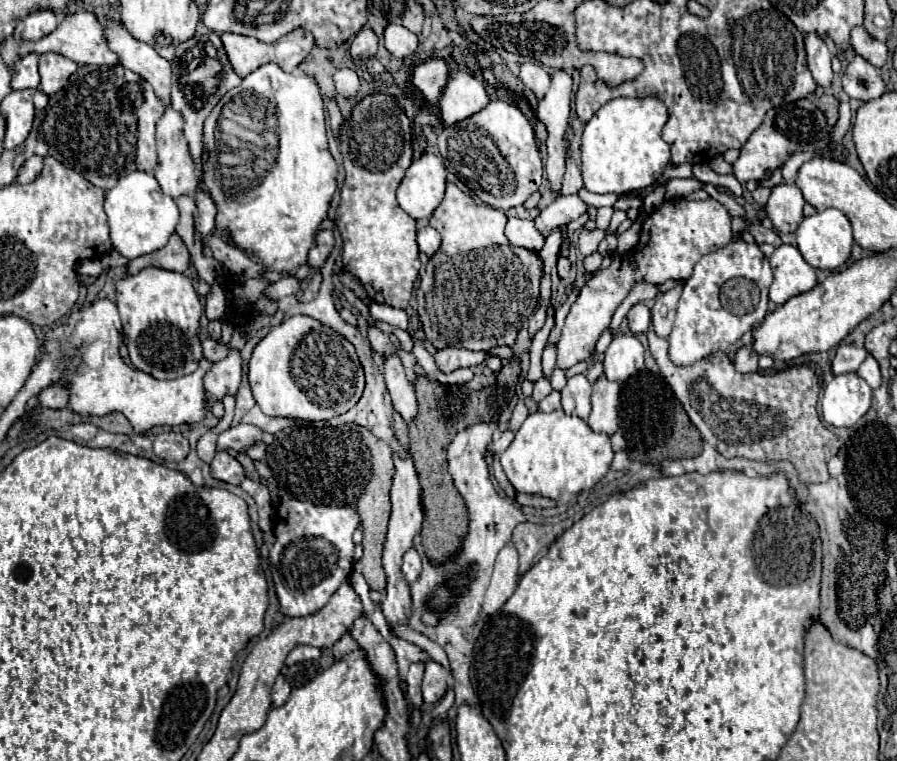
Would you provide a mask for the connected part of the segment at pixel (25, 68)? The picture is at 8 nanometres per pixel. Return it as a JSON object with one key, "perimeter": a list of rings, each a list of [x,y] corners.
{"perimeter":[[[27,55],[27,59],[19,63],[15,75],[11,75],[11,87],[13,89],[37,89],[41,83],[37,63],[39,63],[39,55]]]}

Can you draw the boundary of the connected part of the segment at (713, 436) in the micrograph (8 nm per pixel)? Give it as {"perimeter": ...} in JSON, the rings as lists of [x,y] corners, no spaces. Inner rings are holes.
{"perimeter":[[[653,327],[647,331],[649,339],[649,351],[655,357],[661,375],[667,379],[671,389],[675,391],[675,397],[681,401],[683,409],[687,411],[691,423],[697,427],[701,437],[711,443],[723,457],[733,459],[733,457],[745,457],[753,461],[781,461],[787,459],[795,465],[799,481],[803,485],[815,485],[815,483],[827,483],[829,481],[829,471],[827,463],[831,457],[837,455],[839,449],[839,439],[833,431],[829,431],[817,415],[817,395],[819,395],[819,385],[817,377],[809,367],[791,367],[781,373],[747,373],[741,375],[733,369],[733,363],[725,353],[715,353],[707,359],[701,359],[693,365],[679,367],[673,365],[669,359],[669,341],[665,337],[659,337]]]}

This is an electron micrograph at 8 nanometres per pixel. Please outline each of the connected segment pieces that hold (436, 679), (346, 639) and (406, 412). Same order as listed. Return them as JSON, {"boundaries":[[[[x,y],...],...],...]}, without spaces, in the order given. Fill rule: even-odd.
{"boundaries":[[[[435,661],[425,663],[425,677],[421,683],[423,701],[425,703],[439,703],[447,691],[447,683],[449,683],[449,671],[447,669],[443,669]]],[[[345,633],[335,645],[333,645],[333,657],[335,659],[341,659],[343,655],[347,655],[347,653],[351,653],[353,649],[357,649],[359,645],[355,643],[355,639],[351,637],[351,633]]],[[[393,353],[385,359],[383,373],[385,373],[385,381],[387,381],[387,391],[393,399],[395,409],[409,423],[417,415],[415,389],[413,389],[411,381],[405,377],[405,369],[403,369],[403,363],[397,353]]]]}

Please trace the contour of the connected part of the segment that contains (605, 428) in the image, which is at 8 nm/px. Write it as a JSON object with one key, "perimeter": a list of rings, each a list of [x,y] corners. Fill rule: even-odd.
{"perimeter":[[[601,375],[593,385],[591,397],[591,413],[589,413],[589,427],[593,431],[601,431],[613,435],[619,429],[619,398],[621,386],[615,381],[609,381]]]}

